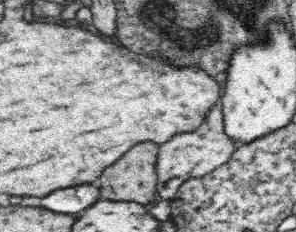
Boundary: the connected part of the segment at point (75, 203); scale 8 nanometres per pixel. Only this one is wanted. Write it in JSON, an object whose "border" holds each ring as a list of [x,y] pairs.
{"border":[[[88,183],[88,185],[54,191],[44,199],[40,199],[40,207],[46,207],[56,213],[78,213],[92,207],[92,203],[96,203],[98,199],[100,199],[100,191]]]}

